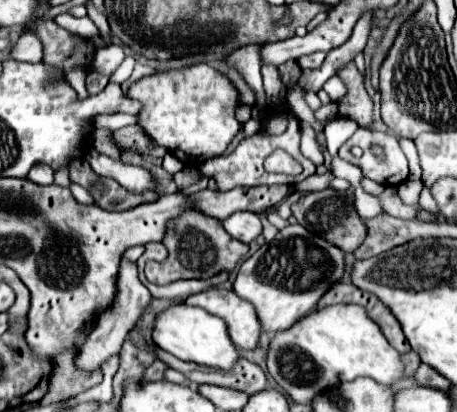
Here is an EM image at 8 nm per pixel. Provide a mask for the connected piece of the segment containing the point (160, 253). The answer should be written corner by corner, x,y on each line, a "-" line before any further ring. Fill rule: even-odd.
148,242
146,244
146,252
138,258
138,270
140,270
140,278
144,280
146,276
144,276
144,264
148,262
148,260
156,260
156,262
162,262
164,258
168,256
168,252
166,252
166,248
160,244
160,242

